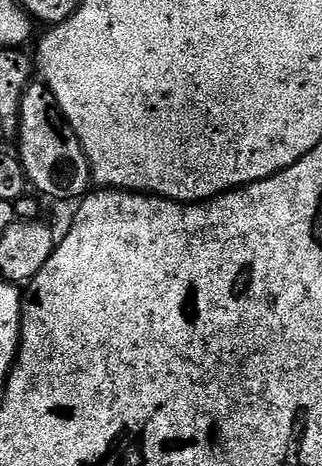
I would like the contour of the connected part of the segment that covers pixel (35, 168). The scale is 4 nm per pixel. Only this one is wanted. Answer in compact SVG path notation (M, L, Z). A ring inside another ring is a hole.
M29 84L22 98L20 127L18 129L18 155L29 185L41 197L53 196L56 200L79 201L89 191L92 171L86 154L74 134L74 130L64 119L56 100L49 92L47 84Z

